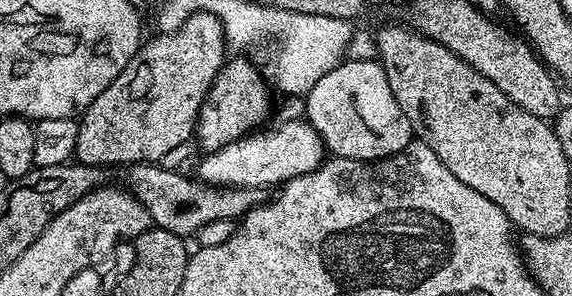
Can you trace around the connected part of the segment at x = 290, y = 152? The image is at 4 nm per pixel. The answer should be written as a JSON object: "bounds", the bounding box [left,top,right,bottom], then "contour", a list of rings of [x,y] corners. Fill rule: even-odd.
{"bounds":[197,119,326,189],"contour":[[[305,119],[285,120],[276,128],[260,128],[237,138],[224,148],[209,151],[200,164],[197,175],[207,185],[219,188],[256,187],[258,189],[281,186],[296,176],[306,175],[321,166],[326,149],[319,132]]]}

